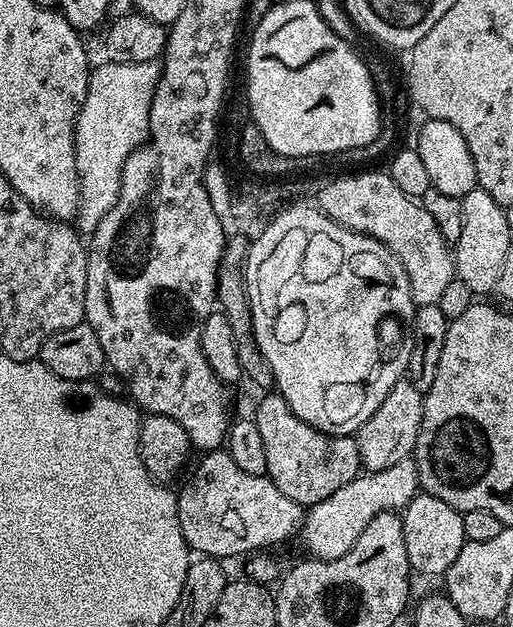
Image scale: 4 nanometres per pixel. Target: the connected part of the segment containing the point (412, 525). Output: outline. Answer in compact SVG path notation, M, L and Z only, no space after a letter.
M425 493L414 496L414 500L401 512L404 529L404 549L408 549L411 572L422 575L445 576L446 570L456 561L460 549L465 545L464 521L462 512Z

